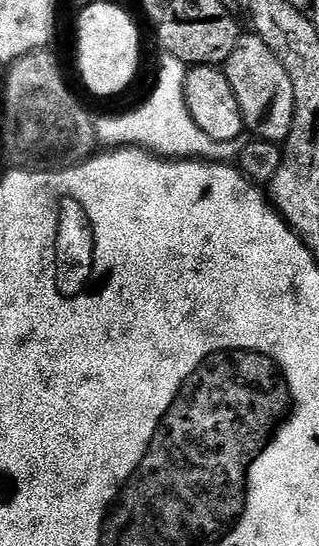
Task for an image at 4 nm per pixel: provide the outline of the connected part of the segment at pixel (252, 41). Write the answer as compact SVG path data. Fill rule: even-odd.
M242 34L238 37L238 45L226 59L224 71L228 82L232 82L236 102L240 102L243 125L249 131L251 128L259 140L286 141L294 121L294 91L292 78L288 78L288 70L280 66L280 58L264 46L259 36Z

